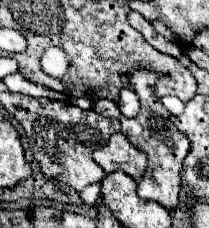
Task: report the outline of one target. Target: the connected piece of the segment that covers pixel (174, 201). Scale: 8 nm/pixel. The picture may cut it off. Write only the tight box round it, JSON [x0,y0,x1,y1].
[93,69,188,209]

